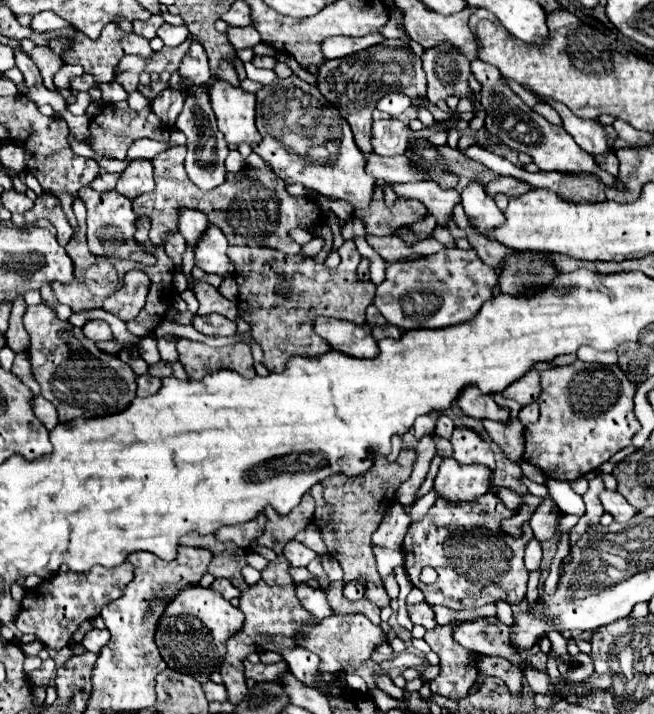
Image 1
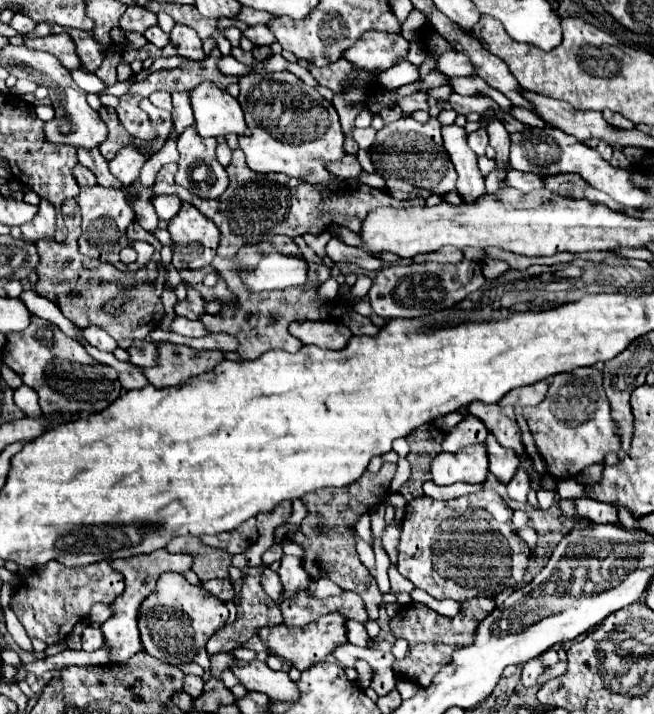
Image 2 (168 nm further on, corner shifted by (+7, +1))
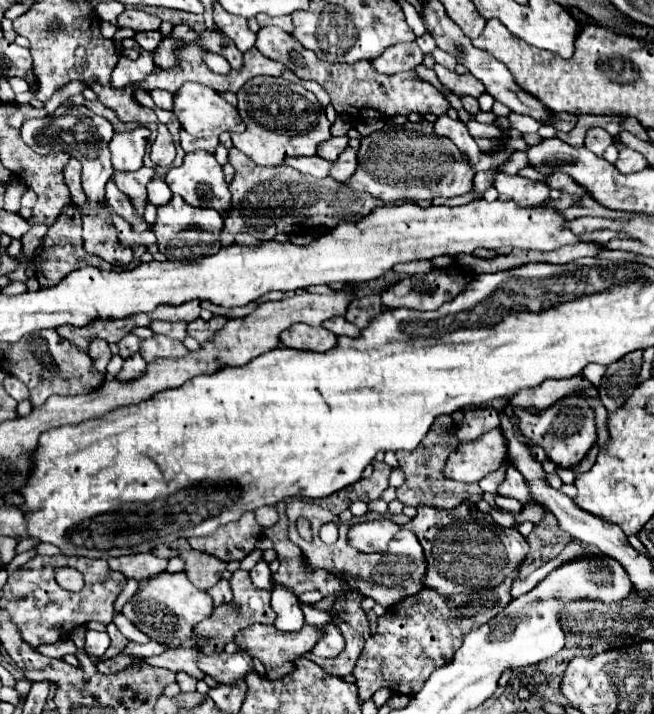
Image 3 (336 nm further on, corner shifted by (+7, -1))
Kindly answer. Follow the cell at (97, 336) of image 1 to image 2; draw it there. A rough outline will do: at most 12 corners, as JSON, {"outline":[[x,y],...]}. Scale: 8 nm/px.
{"outline":[[100,327],[82,335],[100,351],[114,351],[118,343]]}

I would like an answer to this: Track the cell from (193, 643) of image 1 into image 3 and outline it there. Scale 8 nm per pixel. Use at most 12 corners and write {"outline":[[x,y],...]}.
{"outline":[[186,573],[142,581],[122,613],[150,639],[180,647],[212,597]]}

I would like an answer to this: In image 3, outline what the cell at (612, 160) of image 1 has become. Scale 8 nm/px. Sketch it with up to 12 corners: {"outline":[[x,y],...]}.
{"outline":[[600,127],[586,133],[586,149],[604,155],[612,135]]}

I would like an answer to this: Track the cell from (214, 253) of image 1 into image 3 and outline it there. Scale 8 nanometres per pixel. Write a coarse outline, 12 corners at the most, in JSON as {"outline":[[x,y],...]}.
{"outline":[[174,195],[152,225],[160,253],[196,259],[218,251],[214,209]]}

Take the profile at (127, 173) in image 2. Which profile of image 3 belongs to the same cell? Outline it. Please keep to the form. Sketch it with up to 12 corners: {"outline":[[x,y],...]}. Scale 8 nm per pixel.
{"outline":[[150,131],[114,133],[114,169],[140,169]]}

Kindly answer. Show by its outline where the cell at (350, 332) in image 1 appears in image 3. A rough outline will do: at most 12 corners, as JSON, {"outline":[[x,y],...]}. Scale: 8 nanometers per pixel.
{"outline":[[296,323],[280,333],[292,349],[322,353],[336,345],[324,327]]}

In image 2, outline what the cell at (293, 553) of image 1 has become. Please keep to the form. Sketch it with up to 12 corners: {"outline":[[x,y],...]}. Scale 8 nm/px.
{"outline":[[282,555],[280,581],[284,599],[310,585],[300,557]]}

